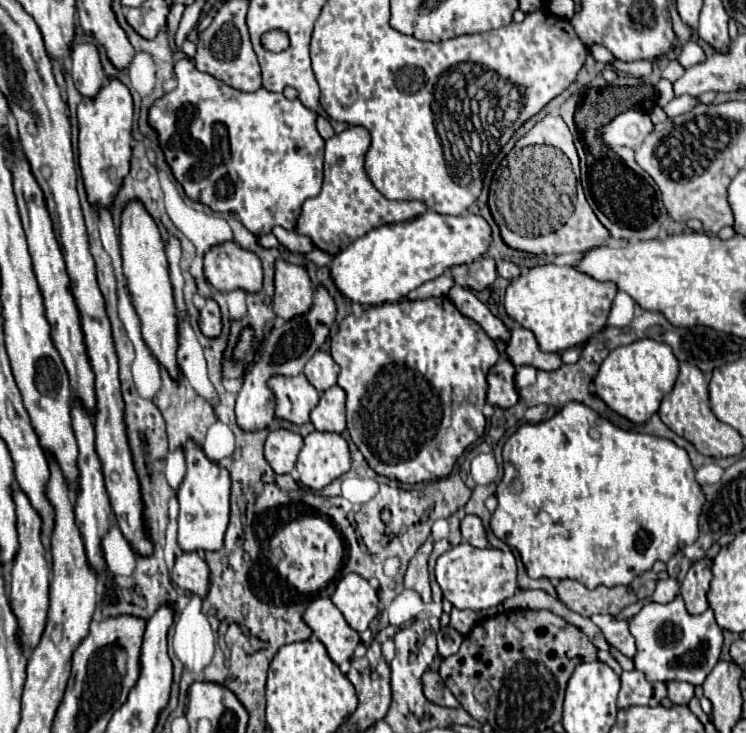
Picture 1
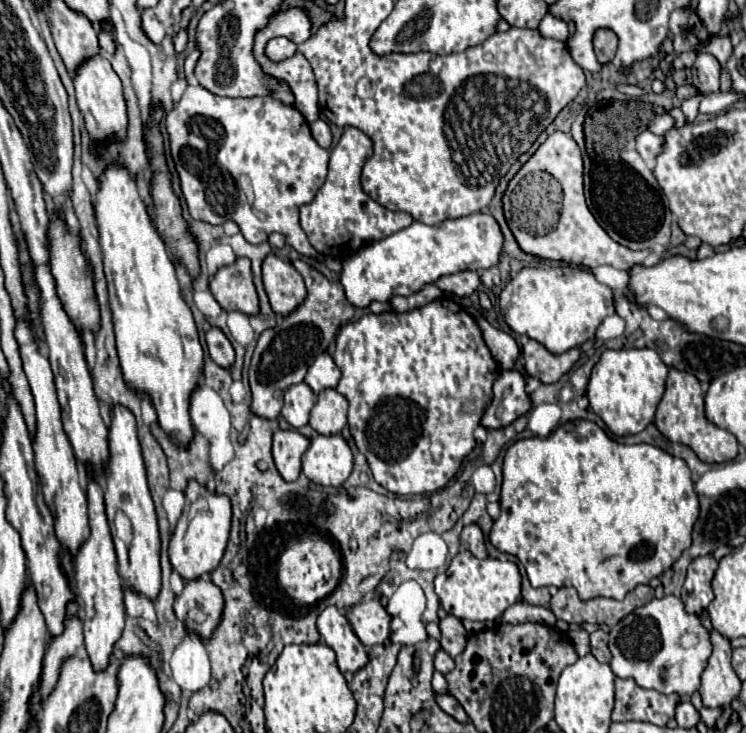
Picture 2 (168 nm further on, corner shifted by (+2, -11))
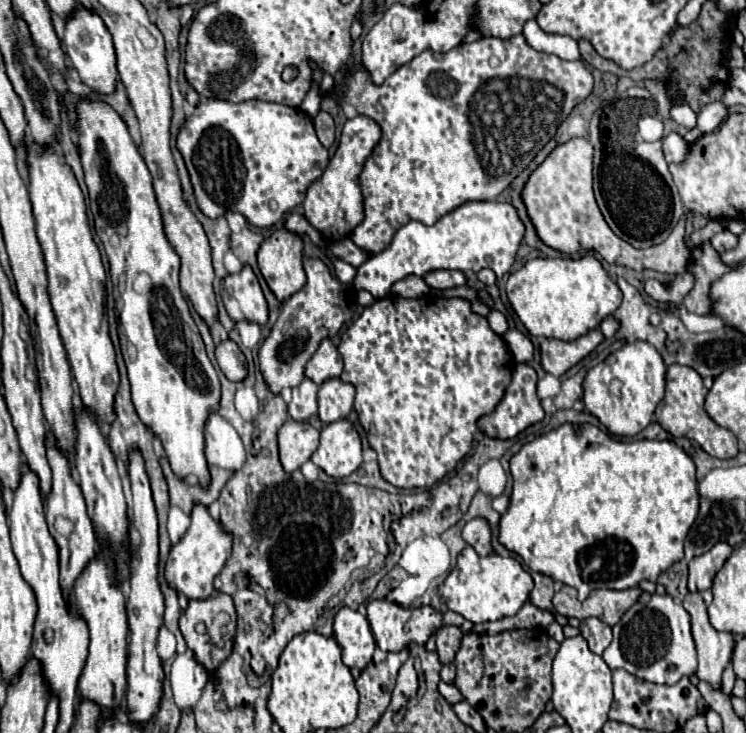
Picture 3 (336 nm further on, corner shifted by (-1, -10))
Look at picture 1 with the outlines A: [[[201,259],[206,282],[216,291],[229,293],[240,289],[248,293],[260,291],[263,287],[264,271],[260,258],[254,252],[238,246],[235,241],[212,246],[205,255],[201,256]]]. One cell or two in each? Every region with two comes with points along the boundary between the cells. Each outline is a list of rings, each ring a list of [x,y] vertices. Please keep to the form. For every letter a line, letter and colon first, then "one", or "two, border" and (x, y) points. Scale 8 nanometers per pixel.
A: one

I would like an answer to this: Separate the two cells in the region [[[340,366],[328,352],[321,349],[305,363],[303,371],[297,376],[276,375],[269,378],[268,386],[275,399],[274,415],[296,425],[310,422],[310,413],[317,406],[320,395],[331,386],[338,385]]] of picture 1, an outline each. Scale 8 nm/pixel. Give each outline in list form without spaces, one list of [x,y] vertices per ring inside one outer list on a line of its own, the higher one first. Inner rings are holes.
[[[320,349],[305,363],[302,374],[305,374],[313,388],[321,395],[331,386],[338,385],[339,371],[340,366],[330,353]]]
[[[305,374],[272,376],[268,386],[275,399],[275,417],[296,425],[310,422],[310,413],[319,403],[320,394]]]

